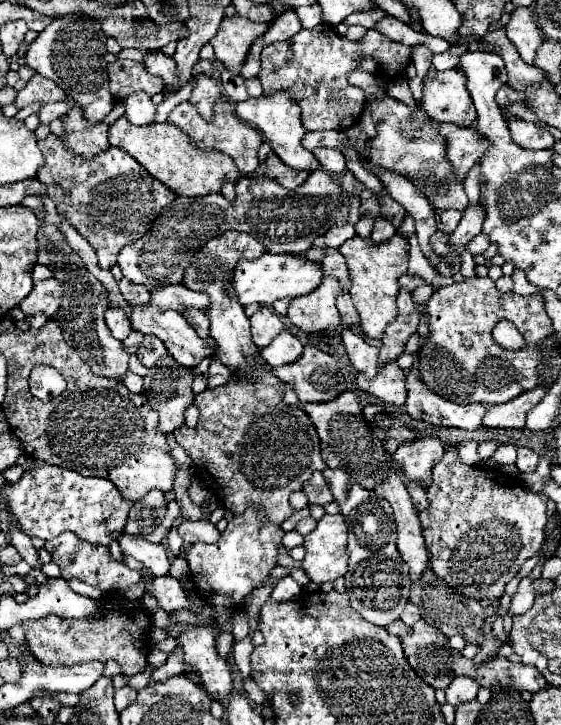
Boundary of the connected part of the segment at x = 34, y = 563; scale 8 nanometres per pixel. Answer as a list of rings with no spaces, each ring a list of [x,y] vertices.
[[[6,510],[6,514],[8,514],[8,524],[10,524],[10,540],[12,540],[12,546],[18,550],[18,554],[20,554],[32,568],[42,566],[42,562],[40,562],[40,558],[38,558],[38,552],[36,552],[36,548],[34,548],[32,542],[30,542],[30,536],[24,534],[24,532],[18,528],[18,520],[16,520],[16,516],[14,516],[10,510]]]

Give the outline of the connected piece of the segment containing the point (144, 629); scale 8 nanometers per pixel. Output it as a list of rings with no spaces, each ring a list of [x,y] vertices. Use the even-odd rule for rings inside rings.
[[[64,532],[48,540],[44,548],[52,554],[52,562],[60,566],[64,580],[74,578],[82,580],[94,588],[100,588],[104,596],[100,598],[100,610],[86,618],[66,620],[50,614],[40,620],[28,620],[24,628],[32,656],[52,666],[72,666],[88,660],[100,660],[100,662],[116,660],[122,668],[122,674],[126,676],[142,672],[146,668],[146,656],[150,650],[148,638],[152,622],[142,604],[130,602],[124,596],[130,586],[142,580],[140,570],[130,570],[128,566],[116,562],[108,546],[94,546],[88,542],[80,542],[80,538],[76,538],[72,532]]]

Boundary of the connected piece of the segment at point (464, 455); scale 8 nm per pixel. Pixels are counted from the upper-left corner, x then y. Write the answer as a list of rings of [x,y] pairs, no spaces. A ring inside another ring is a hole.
[[[462,442],[458,444],[458,452],[460,452],[460,460],[464,460],[464,464],[478,464],[482,458],[478,454],[478,444],[476,442]]]

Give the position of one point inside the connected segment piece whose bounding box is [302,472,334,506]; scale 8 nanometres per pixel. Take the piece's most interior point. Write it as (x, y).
(317, 490)

